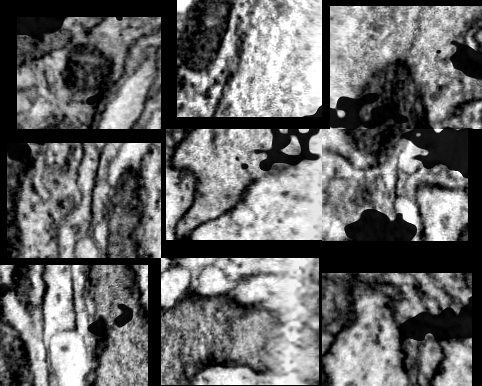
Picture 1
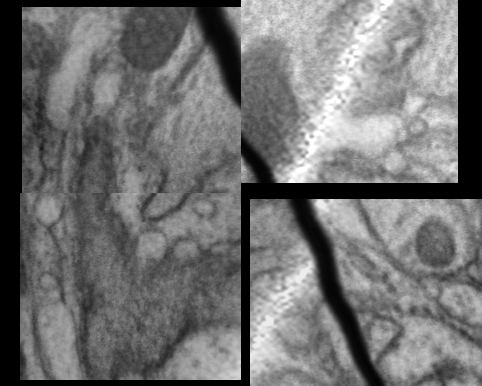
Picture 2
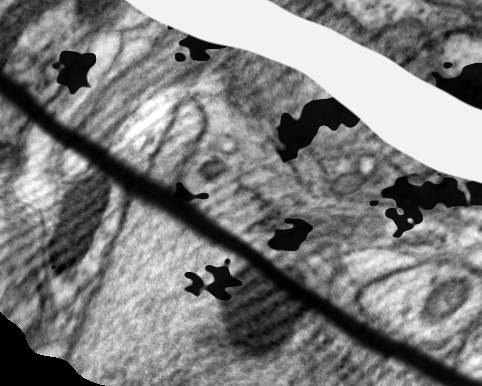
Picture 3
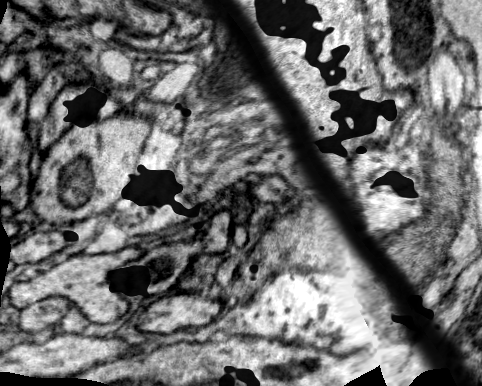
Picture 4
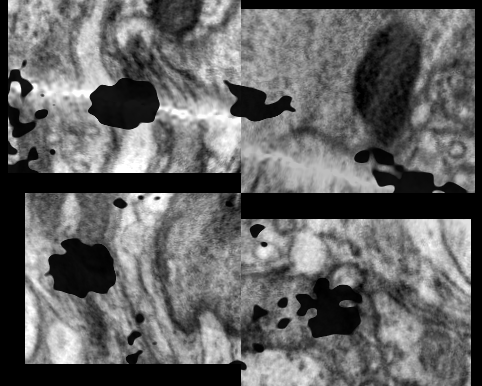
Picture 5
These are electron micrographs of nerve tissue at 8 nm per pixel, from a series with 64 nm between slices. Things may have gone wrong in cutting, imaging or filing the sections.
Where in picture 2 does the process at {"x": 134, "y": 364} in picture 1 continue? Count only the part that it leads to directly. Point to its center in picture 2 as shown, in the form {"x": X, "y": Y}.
{"x": 133, "y": 316}

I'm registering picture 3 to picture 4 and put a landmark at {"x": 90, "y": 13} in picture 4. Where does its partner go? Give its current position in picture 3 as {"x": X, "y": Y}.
{"x": 393, "y": 385}

